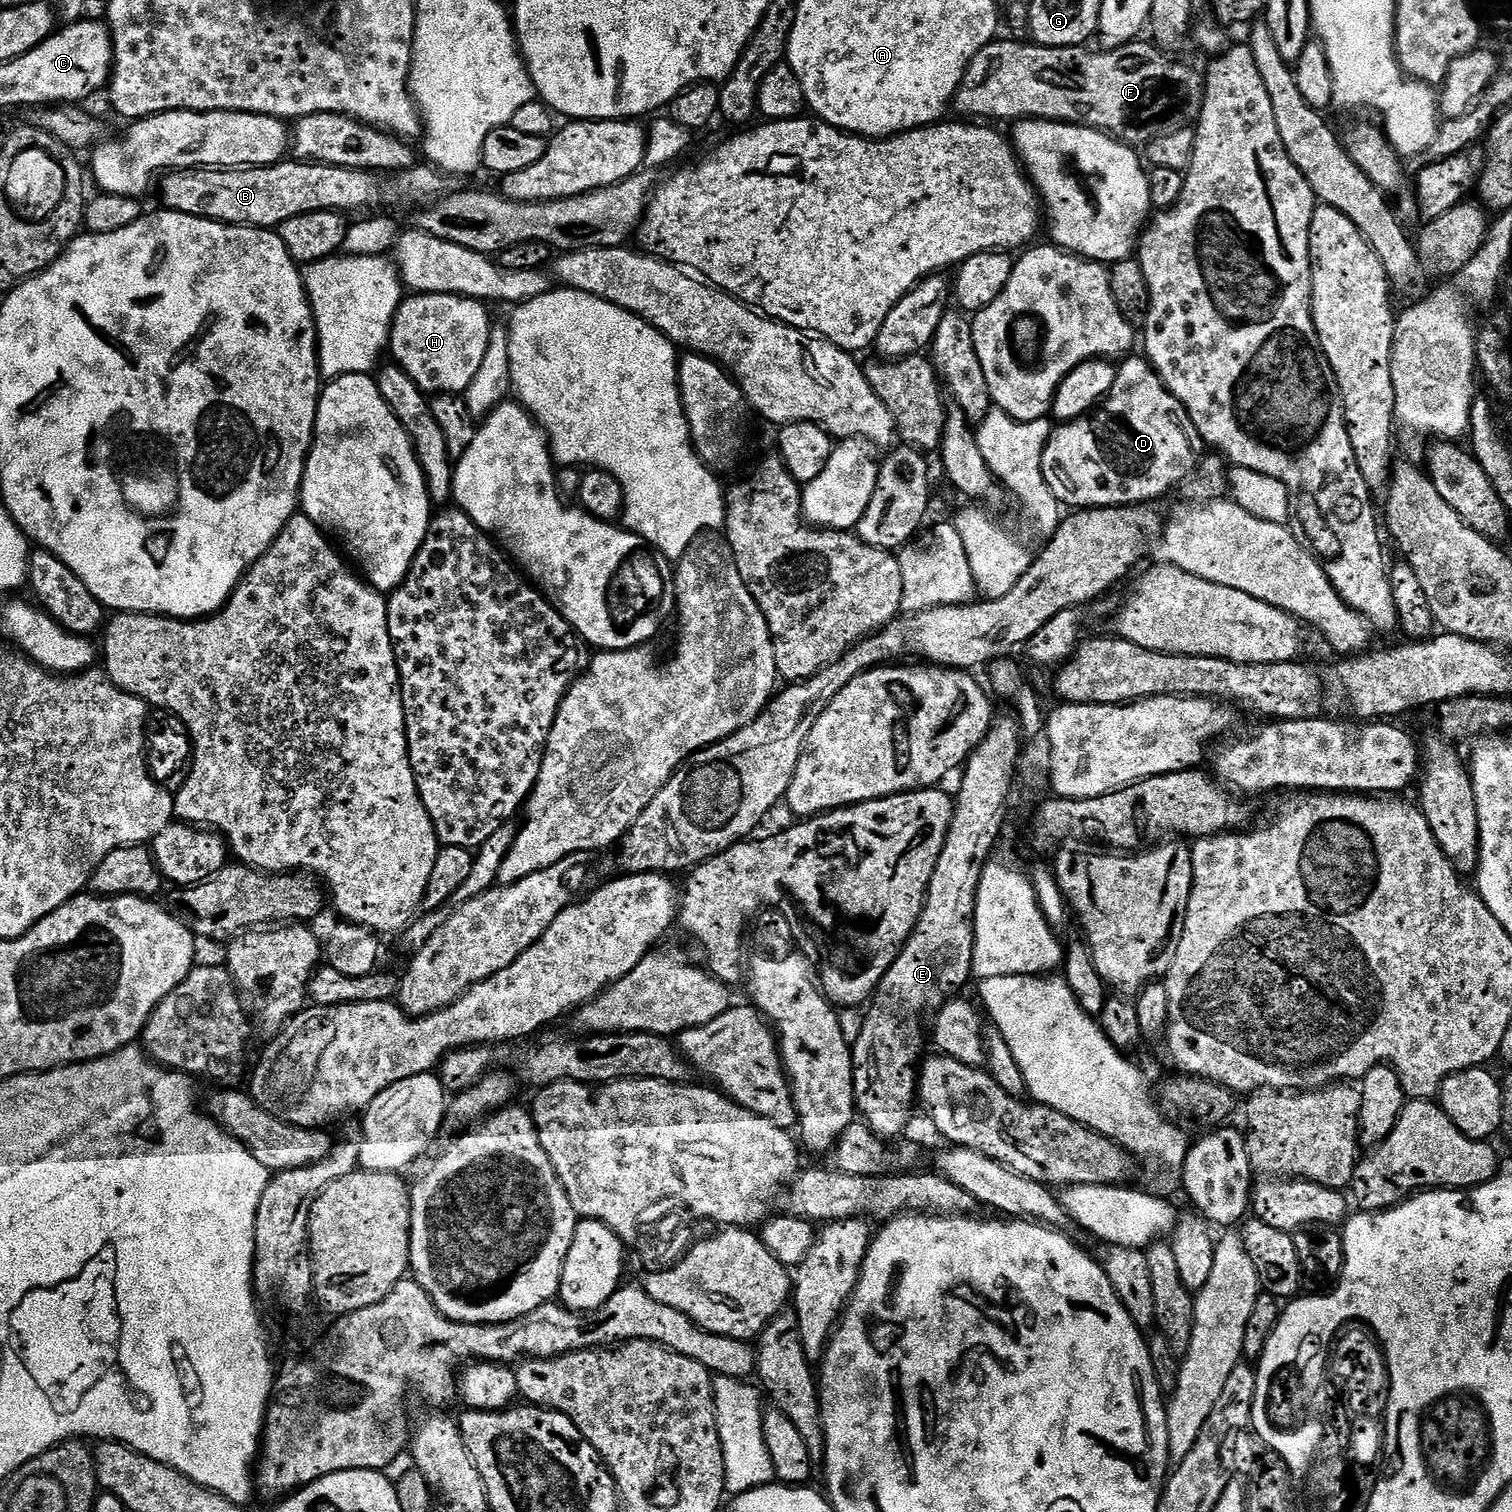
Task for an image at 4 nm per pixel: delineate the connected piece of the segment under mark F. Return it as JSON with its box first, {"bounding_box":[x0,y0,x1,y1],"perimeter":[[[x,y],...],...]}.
{"bounding_box":[954,38,1204,146],"perimeter":[[[997,38],[982,50],[978,50],[978,54],[974,54],[974,58],[970,62],[970,66],[966,70],[966,74],[956,91],[954,108],[955,111],[958,110],[964,115],[961,117],[976,118],[972,116],[985,116],[988,119],[985,121],[988,122],[996,122],[992,120],[1008,120],[1007,122],[1018,120],[1054,120],[1058,124],[1083,124],[1086,128],[1096,128],[1099,132],[1106,132],[1115,140],[1119,140],[1120,143],[1129,146],[1149,144],[1150,141],[1162,134],[1170,134],[1174,130],[1182,130],[1195,125],[1196,121],[1200,119],[1200,111],[1204,105],[1204,76],[1201,73],[1196,73],[1192,68],[1187,68],[1184,64],[1179,64],[1176,60],[1171,60],[1168,54],[1161,51],[1155,43],[1147,42],[1148,44],[1140,44],[1141,42],[1133,42],[1131,44],[1123,44],[1120,48],[1100,50],[1100,53],[1087,52],[1089,49],[1084,46],[1077,46],[1075,48],[1044,48],[1041,44],[1035,42],[1027,43],[1019,44],[1016,40]]]}

